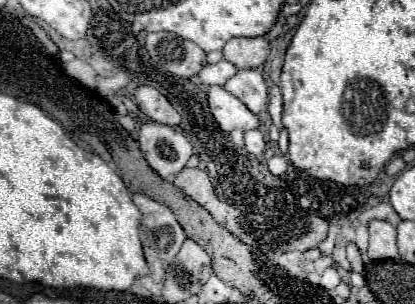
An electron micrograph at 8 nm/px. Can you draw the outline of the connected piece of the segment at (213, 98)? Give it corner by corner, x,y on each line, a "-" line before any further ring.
209,86
207,102
209,102
215,122
219,124
219,128
223,132
231,132
235,128
245,132
245,130
259,126
259,118
255,114
251,114
243,106
243,102
239,102
239,98
235,98
221,86

